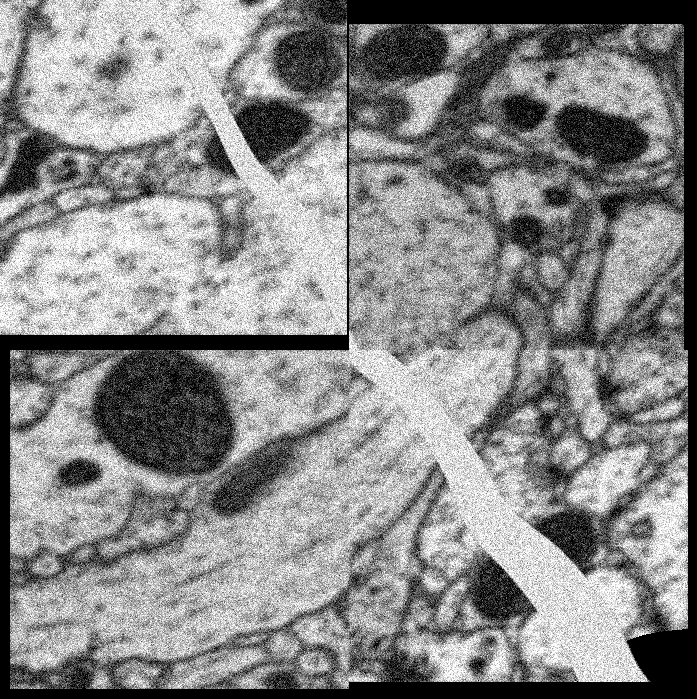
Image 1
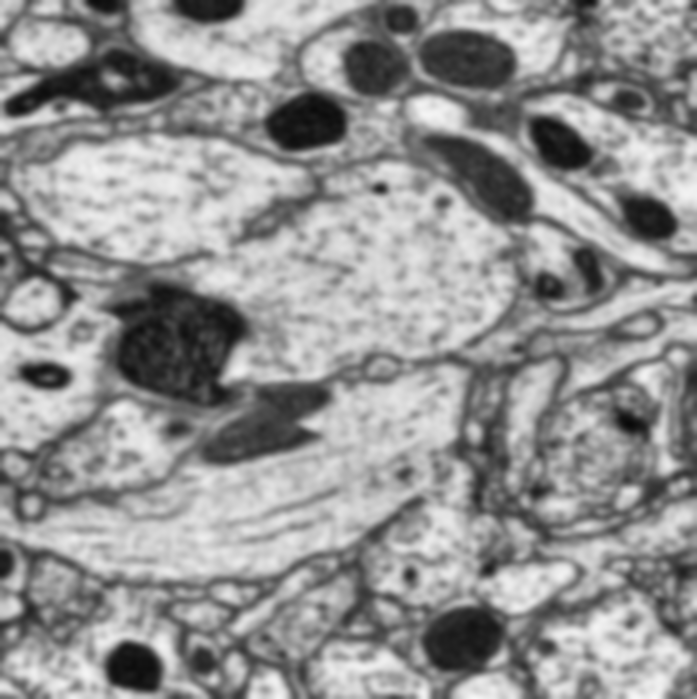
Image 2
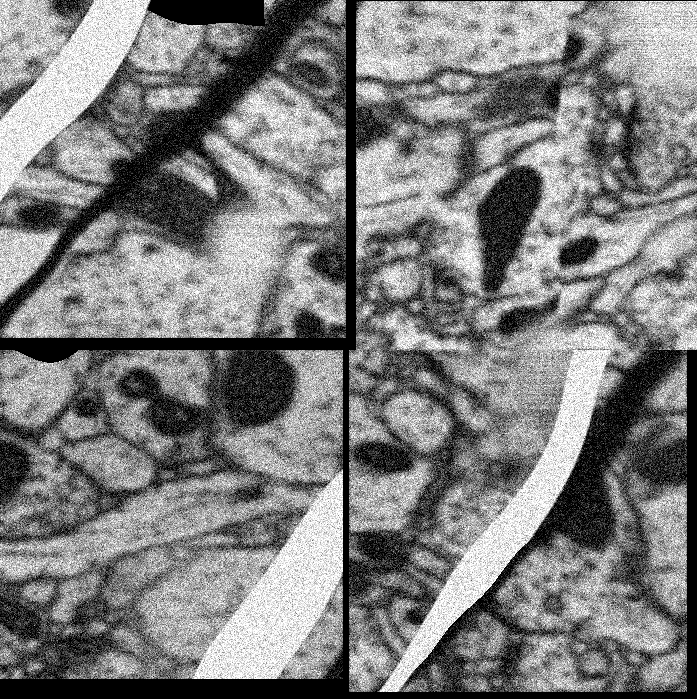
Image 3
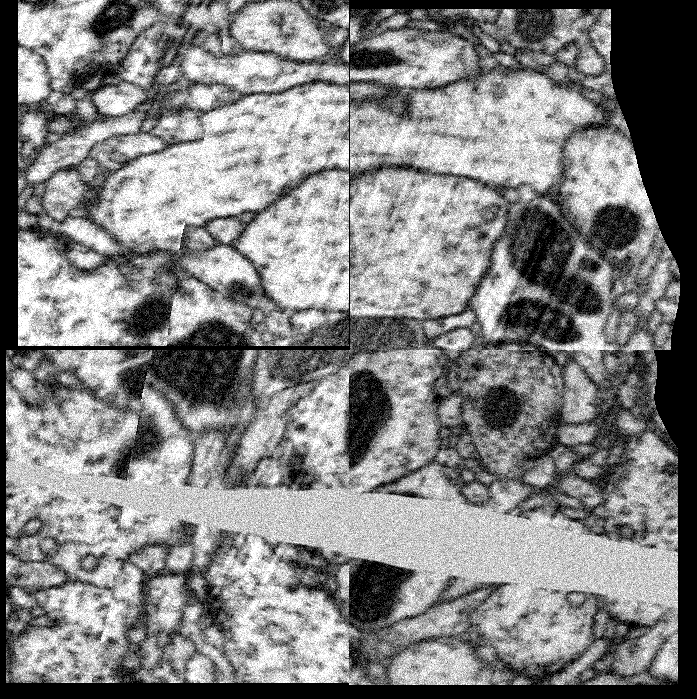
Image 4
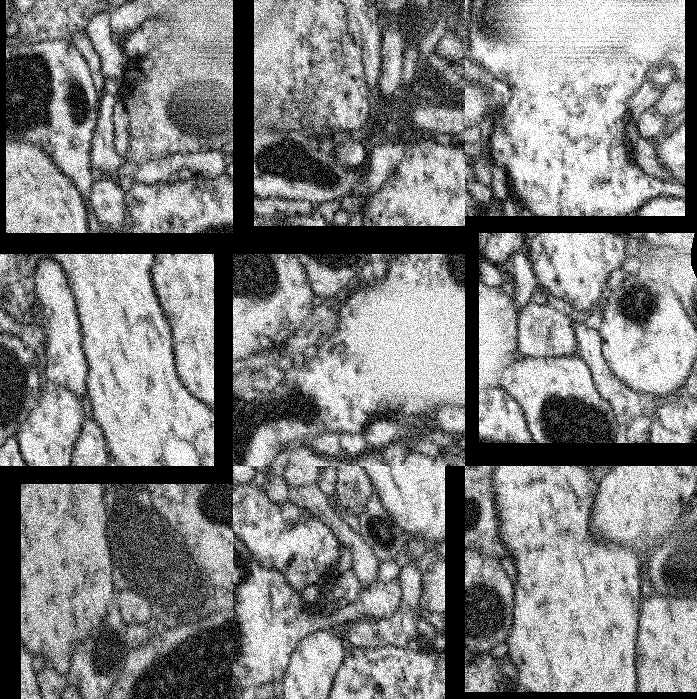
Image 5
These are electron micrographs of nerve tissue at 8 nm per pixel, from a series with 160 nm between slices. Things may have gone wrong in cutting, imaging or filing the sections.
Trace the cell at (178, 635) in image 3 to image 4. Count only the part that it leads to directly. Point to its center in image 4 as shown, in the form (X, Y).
(216, 164)

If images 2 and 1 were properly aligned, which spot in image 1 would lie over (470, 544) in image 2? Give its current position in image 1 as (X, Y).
(527, 459)

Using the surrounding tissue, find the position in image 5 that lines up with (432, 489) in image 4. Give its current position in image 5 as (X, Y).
(536, 373)

